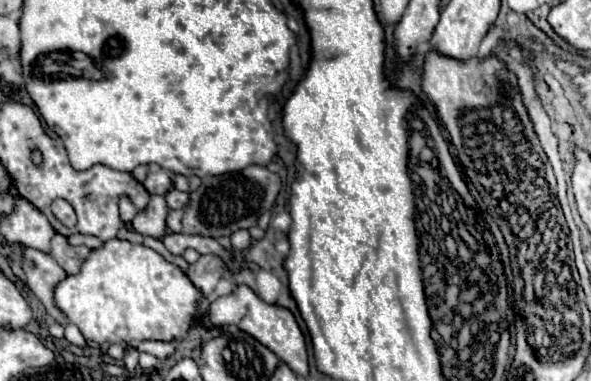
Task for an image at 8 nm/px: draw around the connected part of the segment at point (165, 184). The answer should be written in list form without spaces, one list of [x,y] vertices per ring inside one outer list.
[[[159,169],[157,173],[149,173],[143,185],[149,189],[149,193],[157,193],[157,195],[165,195],[173,187],[165,169]]]

